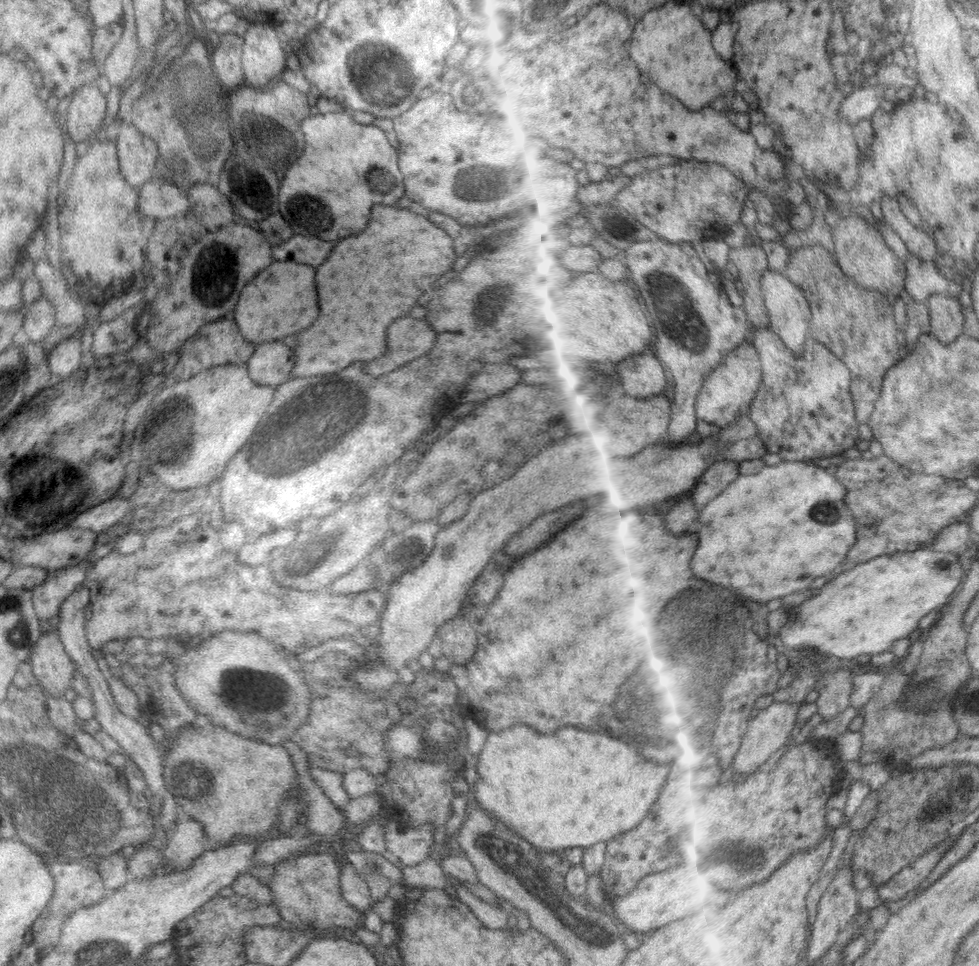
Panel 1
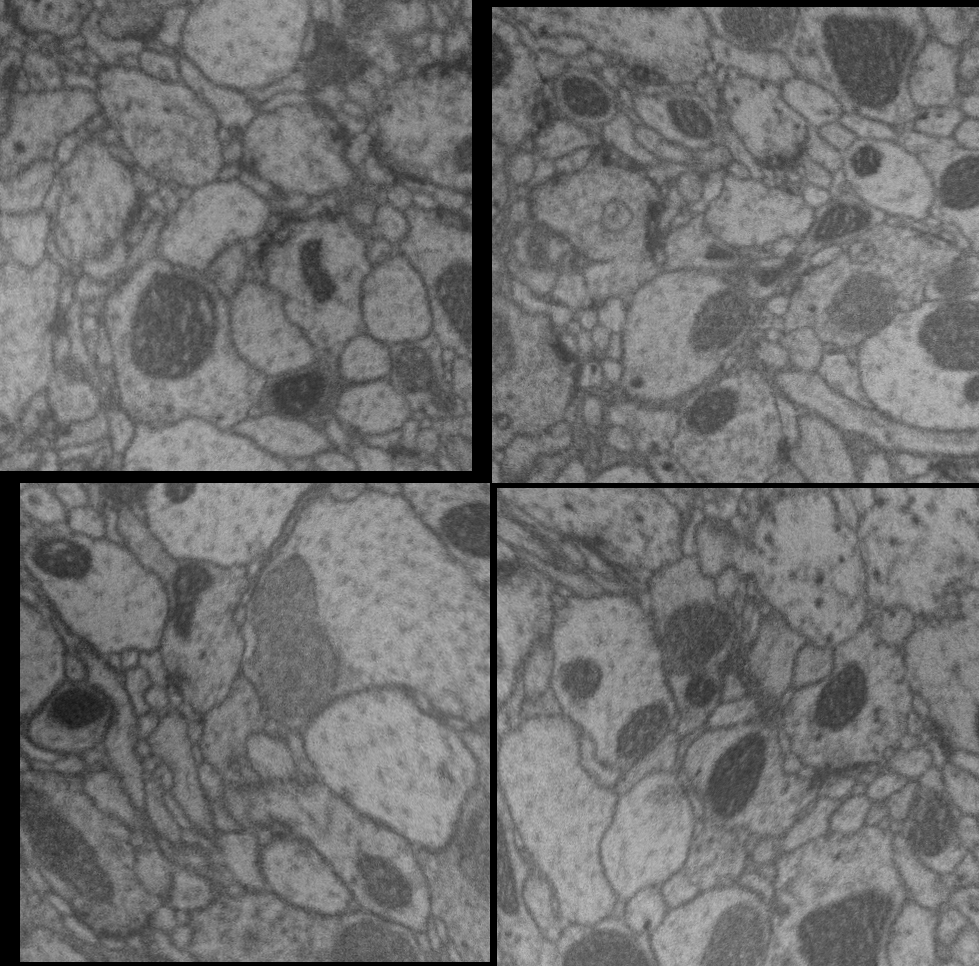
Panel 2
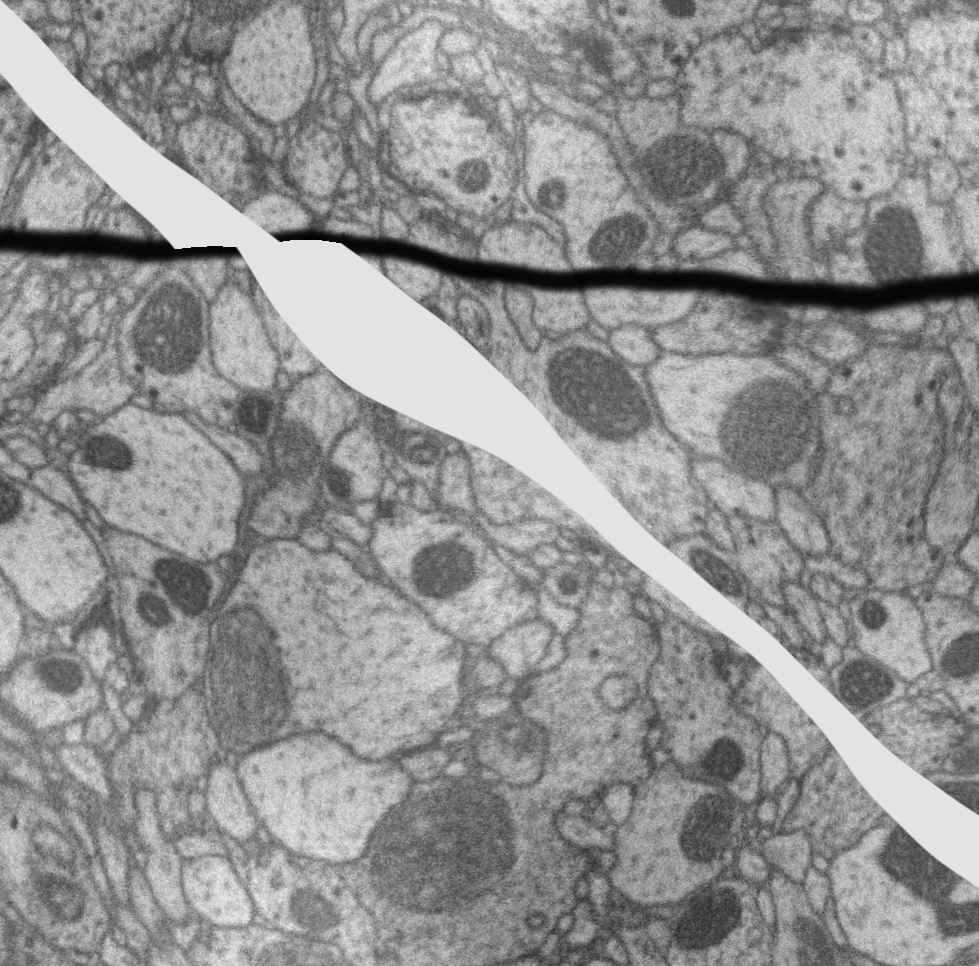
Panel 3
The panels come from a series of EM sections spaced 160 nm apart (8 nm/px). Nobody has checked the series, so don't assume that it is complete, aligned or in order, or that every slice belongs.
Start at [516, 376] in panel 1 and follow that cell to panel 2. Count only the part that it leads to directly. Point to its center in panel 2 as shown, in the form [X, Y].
[466, 379]

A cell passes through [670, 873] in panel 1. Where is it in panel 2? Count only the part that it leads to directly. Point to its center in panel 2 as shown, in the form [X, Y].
[296, 872]

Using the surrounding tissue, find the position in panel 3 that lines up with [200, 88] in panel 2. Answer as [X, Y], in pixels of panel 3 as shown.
[252, 110]

